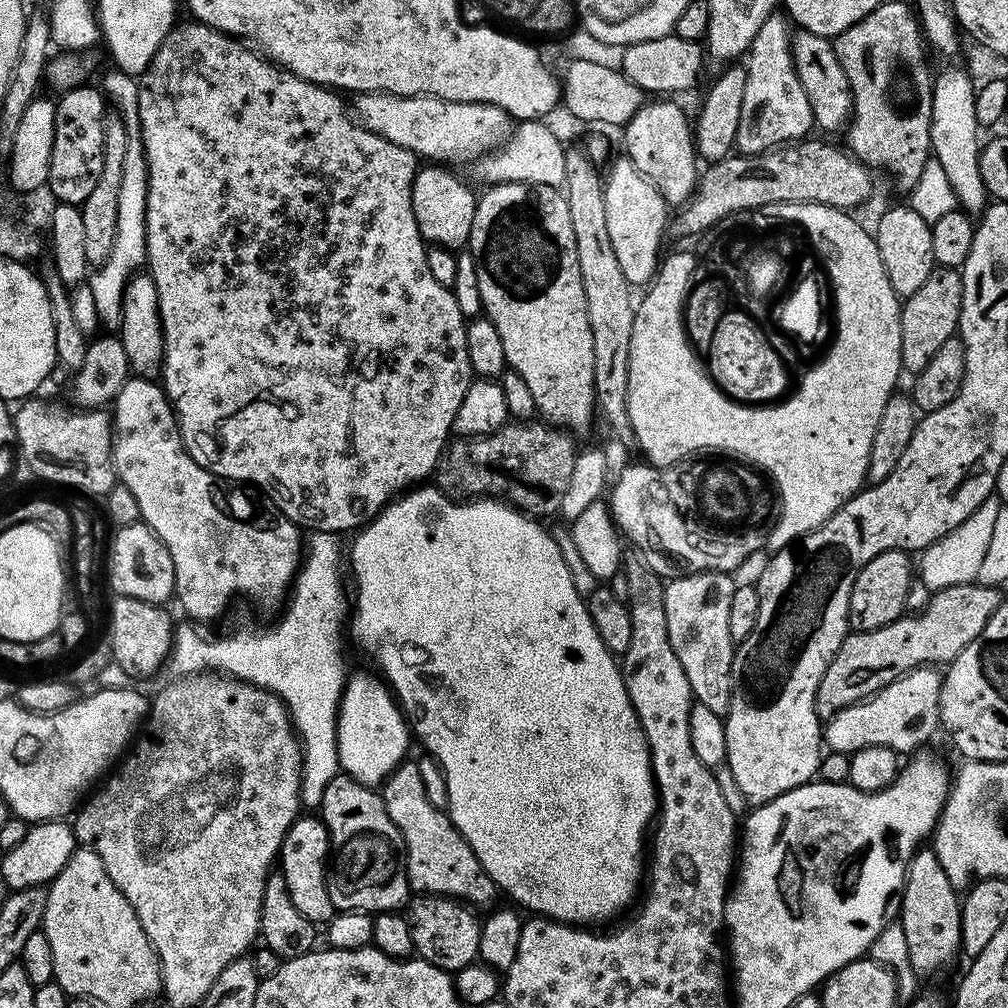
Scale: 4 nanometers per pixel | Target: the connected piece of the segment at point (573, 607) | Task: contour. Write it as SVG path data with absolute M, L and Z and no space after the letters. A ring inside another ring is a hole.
M417 486L397 496L392 503L385 506L375 518L368 521L363 528L359 529L351 537L351 539L353 538L352 553L349 556L347 553L346 560L347 563L348 560L352 563L352 576L356 579L356 596L354 592L354 616L356 612L356 621L353 624L351 621L350 632L352 628L353 634L360 636L361 642L372 652L378 651L379 648L384 648L385 654L388 655L389 666L397 668L402 679L409 680L409 684L402 685L400 689L397 687L394 692L403 711L404 719L408 722L411 735L415 739L417 736L424 743L423 751L435 756L436 761L440 763L440 769L444 771L444 777L446 778L446 794L448 795L446 811L448 817L451 818L453 826L460 831L462 838L466 838L466 842L470 842L470 850L474 850L478 862L482 862L486 874L490 874L490 878L496 884L497 889L503 895L505 892L506 895L513 896L517 900L515 903L521 909L529 908L529 913L546 916L549 920L563 920L565 924L600 926L603 925L600 924L603 920L608 920L611 916L617 915L616 917L619 917L621 915L619 912L632 899L635 901L638 893L641 891L642 877L646 872L646 833L649 831L650 825L658 812L656 782L652 779L652 759L650 758L650 750L646 742L646 734L638 722L638 714L630 702L630 694L626 694L624 673L621 665L618 663L617 657L602 642L598 630L594 630L594 622L588 613L585 597L581 596L570 578L570 570L566 566L566 558L562 558L562 550L558 550L555 535L551 531L548 533L540 524L543 523L539 519L521 512L519 508L514 508L511 504L505 504L503 500L472 498L467 502L457 502L455 499L445 496L435 486Z

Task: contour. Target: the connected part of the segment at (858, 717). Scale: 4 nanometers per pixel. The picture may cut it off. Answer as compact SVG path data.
M932 666L914 671L886 685L867 700L846 706L827 717L822 740L836 752L851 754L866 746L880 745L905 754L924 744L940 726L941 673Z

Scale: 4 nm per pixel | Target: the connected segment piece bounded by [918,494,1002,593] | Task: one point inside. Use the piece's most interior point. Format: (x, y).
(955, 559)

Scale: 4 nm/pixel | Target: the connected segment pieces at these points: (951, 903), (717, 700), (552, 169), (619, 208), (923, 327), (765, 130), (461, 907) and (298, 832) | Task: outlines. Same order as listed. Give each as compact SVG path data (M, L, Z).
M921 847L908 864L908 876L898 896L900 910L898 922L902 926L902 934L906 934L906 950L910 953L910 966L914 966L917 977L936 976L943 968L948 968L961 955L960 939L962 938L962 922L960 921L961 897L958 888L951 884L946 870L931 847Z
M692 572L689 576L677 576L664 584L666 606L666 630L670 634L670 646L686 670L690 690L695 703L706 706L706 710L727 713L732 693L732 654L734 645L730 638L730 601L734 599L737 581L726 572Z
M539 120L517 123L512 135L507 137L508 148L501 147L479 161L478 167L484 175L485 185L545 184L551 188L560 188L566 174L565 145L560 144L559 138L546 125Z
M624 154L619 156L616 161L613 159L607 165L608 172L606 168L606 222L614 255L622 266L622 274L626 274L629 284L644 286L655 277L656 269L660 266L660 243L663 242L664 232L666 236L666 229L670 224L670 207L651 181L635 168L634 162Z
M937 267L926 278L922 290L907 297L900 310L900 329L902 330L903 368L912 372L926 370L930 358L951 336L957 335L960 326L960 307L962 306L962 276L957 269Z
M770 15L754 34L754 42L746 53L746 90L742 93L736 135L736 148L745 156L758 156L789 142L803 141L811 133L808 131L813 131L810 102L792 61L792 34L787 15Z
M413 895L406 905L406 915L410 926L410 938L414 938L415 955L438 966L442 971L453 974L477 963L482 920L471 911L475 912L467 903L451 896Z
M312 814L301 815L284 836L278 857L278 870L286 878L286 890L290 890L294 906L298 906L298 911L306 914L306 918L310 918L317 926L327 925L337 913L328 893L329 867L328 831L323 820Z

